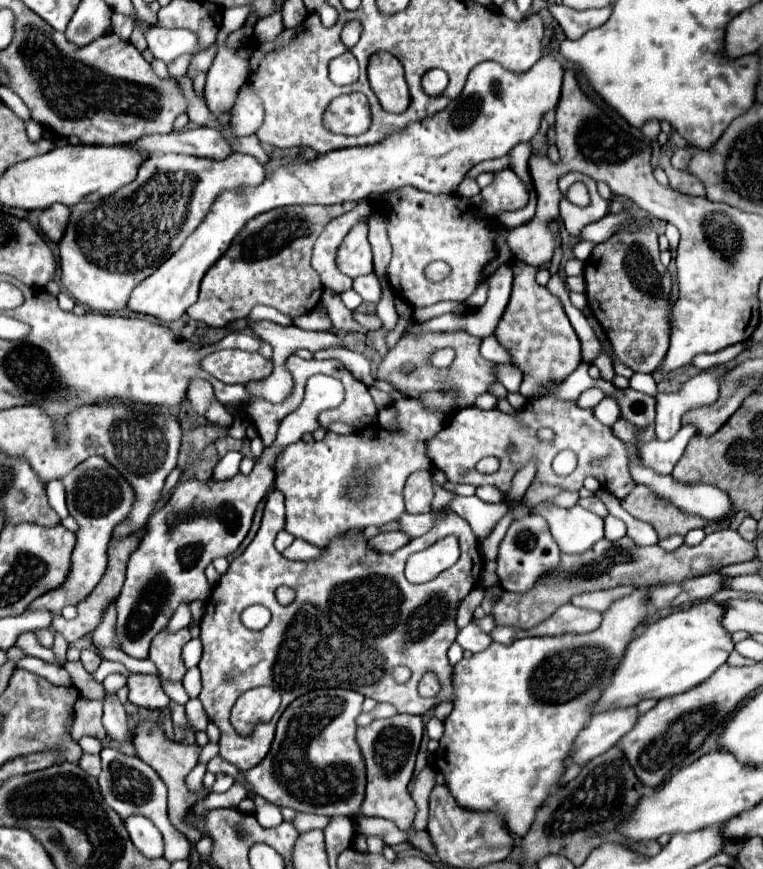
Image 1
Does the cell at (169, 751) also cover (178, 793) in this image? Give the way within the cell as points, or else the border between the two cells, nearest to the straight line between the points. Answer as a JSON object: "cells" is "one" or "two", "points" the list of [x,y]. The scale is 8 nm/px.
{"cells":"one","points":[[172,772]]}

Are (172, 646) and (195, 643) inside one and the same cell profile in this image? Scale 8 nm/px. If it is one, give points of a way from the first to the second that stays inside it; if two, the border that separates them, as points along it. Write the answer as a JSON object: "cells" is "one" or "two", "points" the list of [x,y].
{"cells":"two","points":[[186,670],[186,667],[184,666],[184,661],[182,660],[182,648],[192,638]]}

